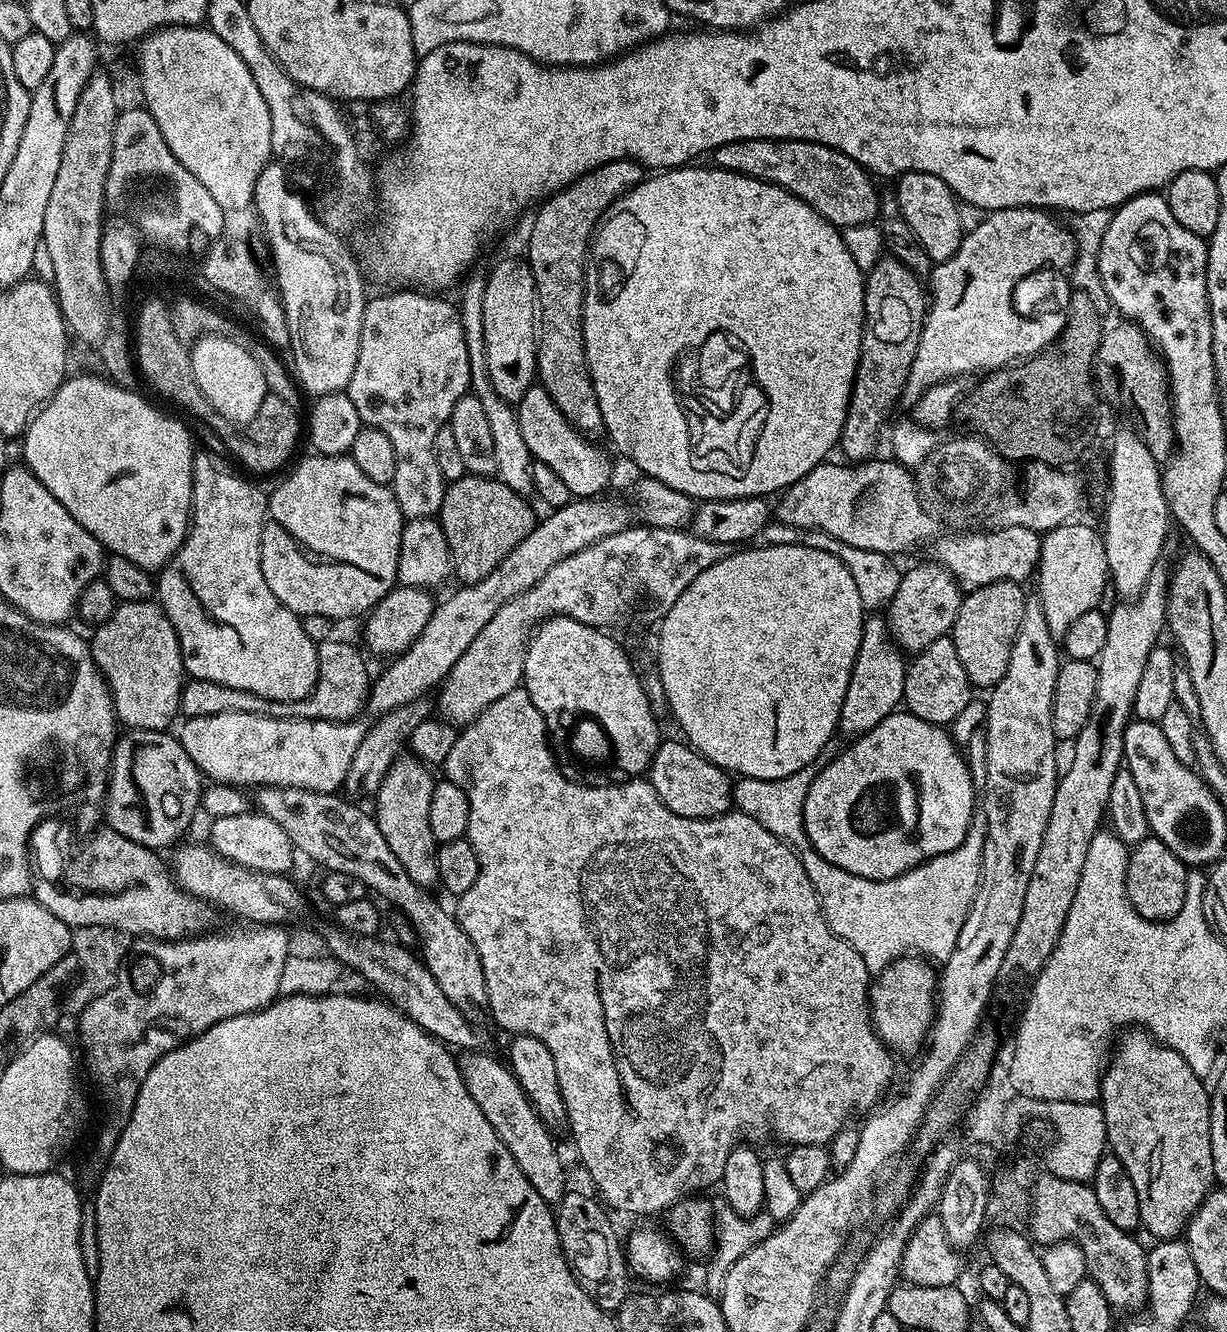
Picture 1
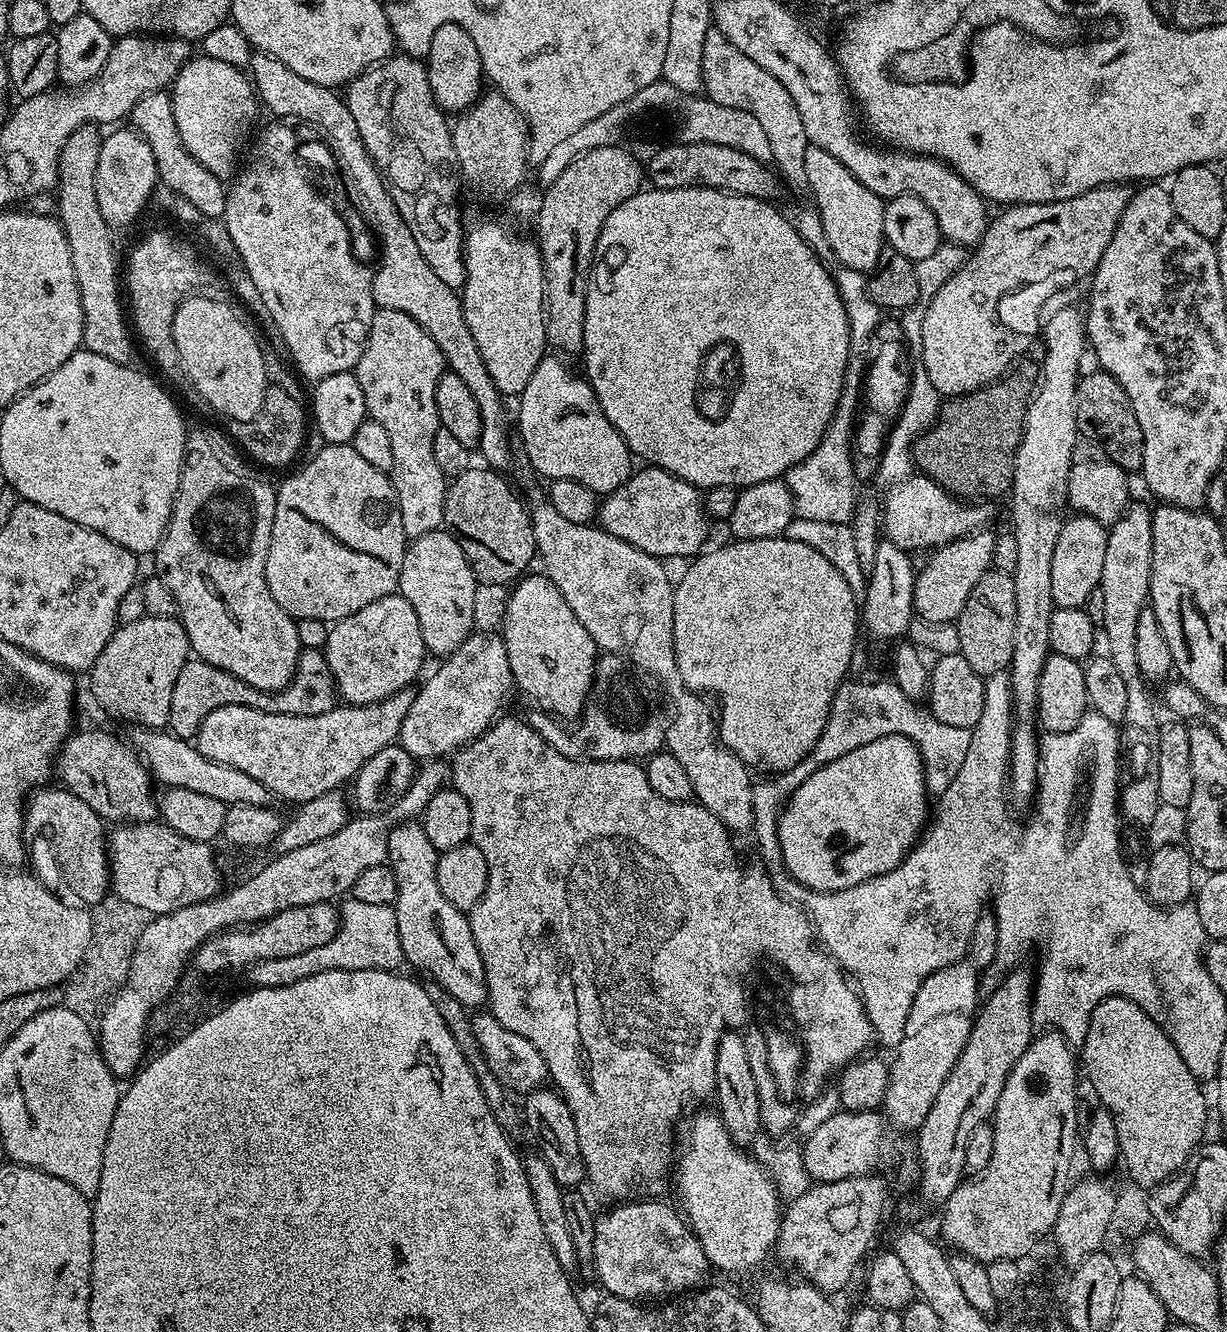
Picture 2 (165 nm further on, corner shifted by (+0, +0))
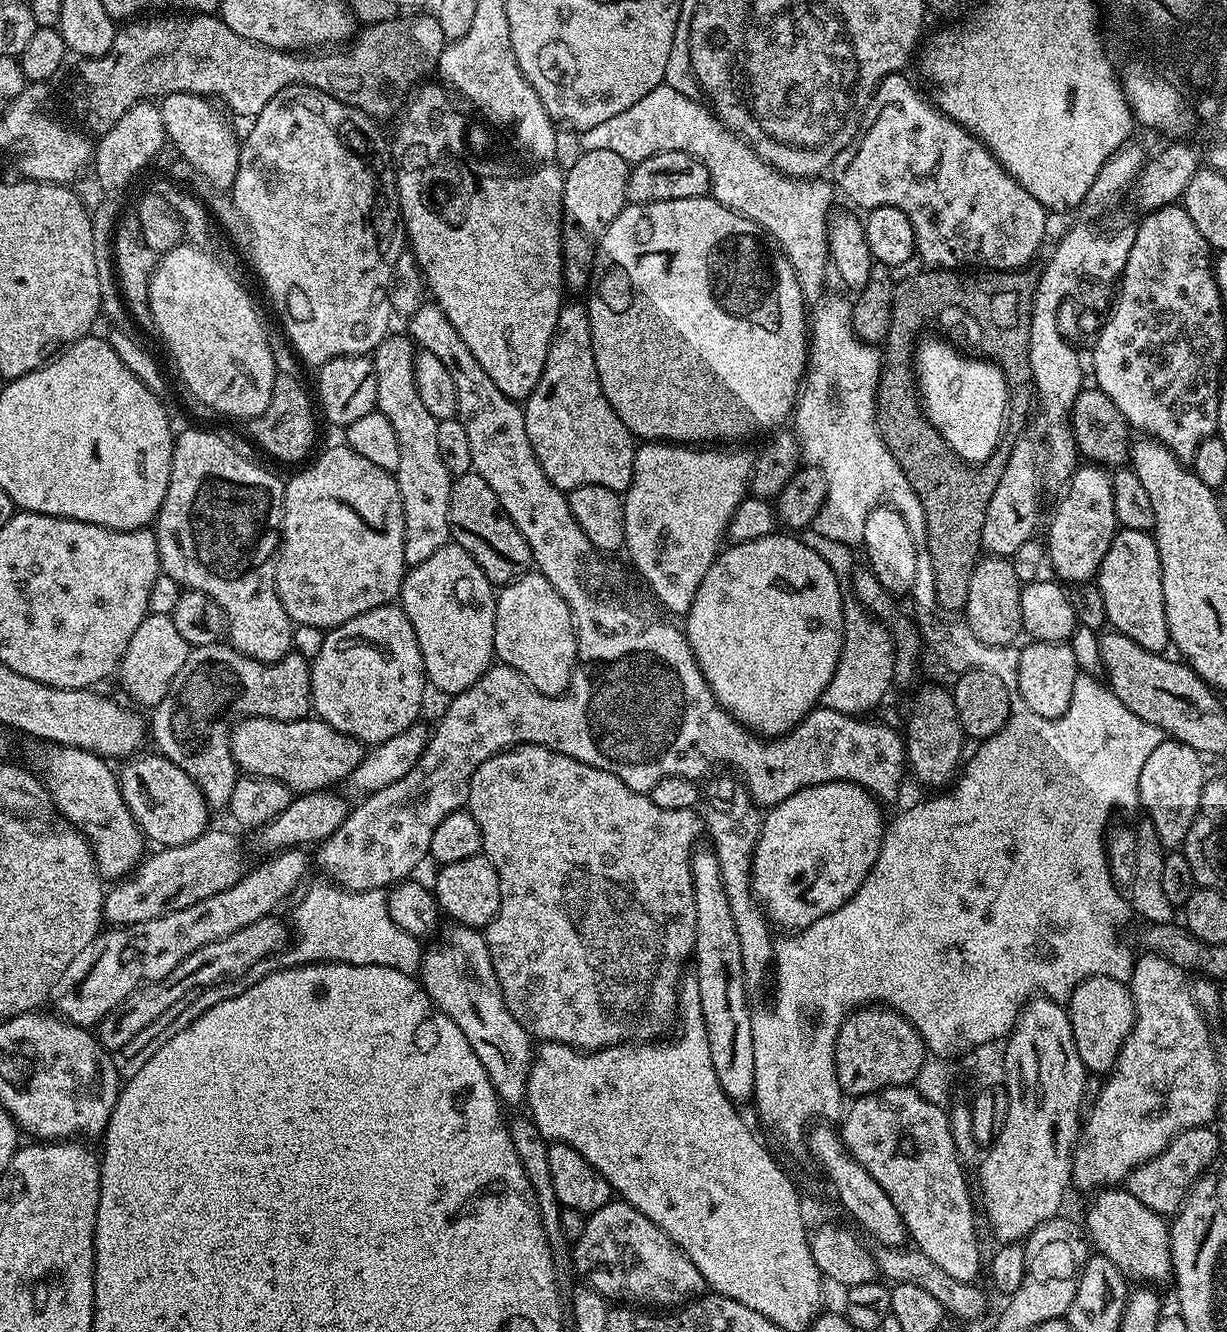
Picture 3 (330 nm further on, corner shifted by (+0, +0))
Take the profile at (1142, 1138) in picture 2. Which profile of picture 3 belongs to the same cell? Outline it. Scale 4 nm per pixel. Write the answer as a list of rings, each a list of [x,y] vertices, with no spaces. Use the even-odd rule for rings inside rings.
[[[1101,976],[1083,980],[1068,997],[1066,1007],[1072,1018],[1074,1046],[1078,1046],[1078,1058],[1082,1058],[1085,1069],[1089,1073],[1111,1073],[1136,1021],[1136,1007],[1129,985],[1123,980]]]

